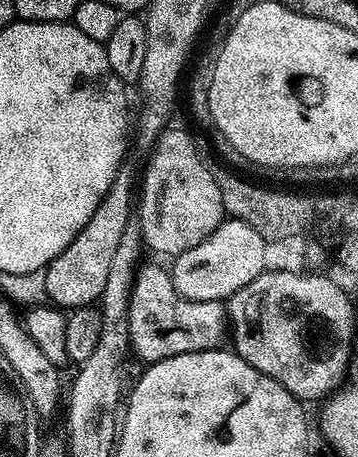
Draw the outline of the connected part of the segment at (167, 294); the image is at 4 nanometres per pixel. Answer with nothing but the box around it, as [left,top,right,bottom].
[128,264,230,363]

